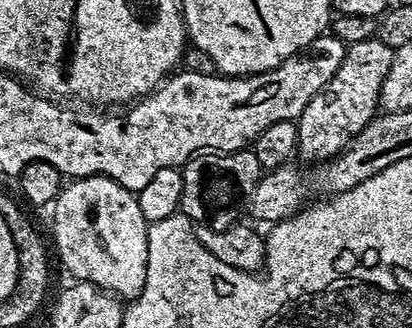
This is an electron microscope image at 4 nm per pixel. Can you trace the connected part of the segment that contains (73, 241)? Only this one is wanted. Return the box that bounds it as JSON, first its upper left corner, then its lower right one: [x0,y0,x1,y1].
[50,174,150,300]

